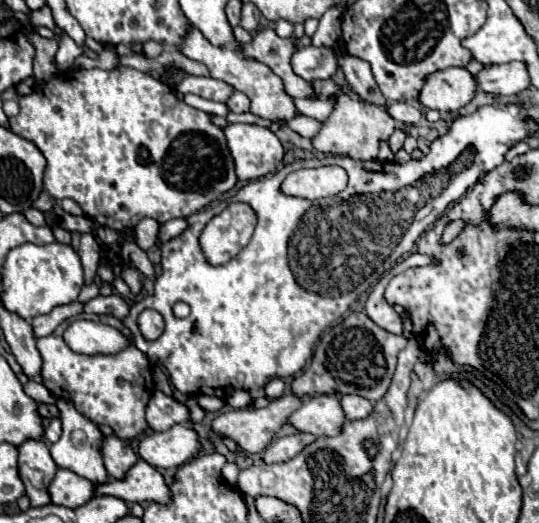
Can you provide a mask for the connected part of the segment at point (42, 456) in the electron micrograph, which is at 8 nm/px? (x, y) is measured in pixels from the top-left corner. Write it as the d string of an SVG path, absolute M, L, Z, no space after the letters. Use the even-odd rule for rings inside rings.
M26 440L22 446L18 446L18 450L20 450L20 462L30 466L32 470L40 470L44 474L44 484L48 488L52 476L56 474L56 462L50 456L48 444L44 440Z

